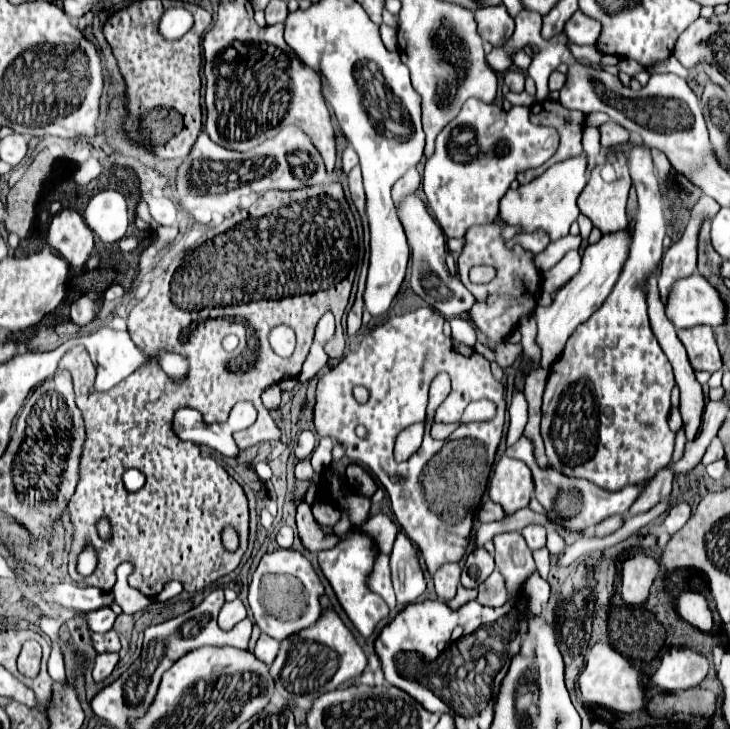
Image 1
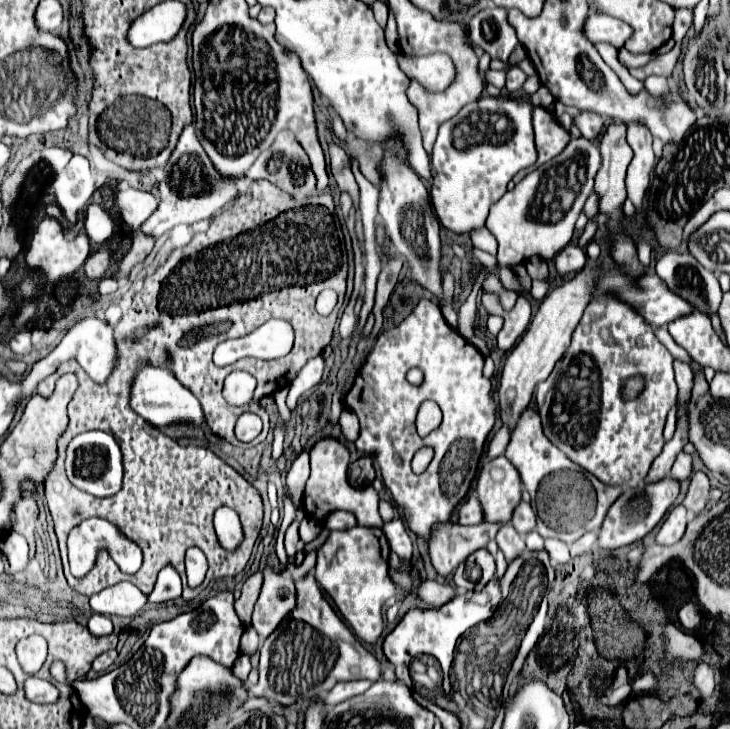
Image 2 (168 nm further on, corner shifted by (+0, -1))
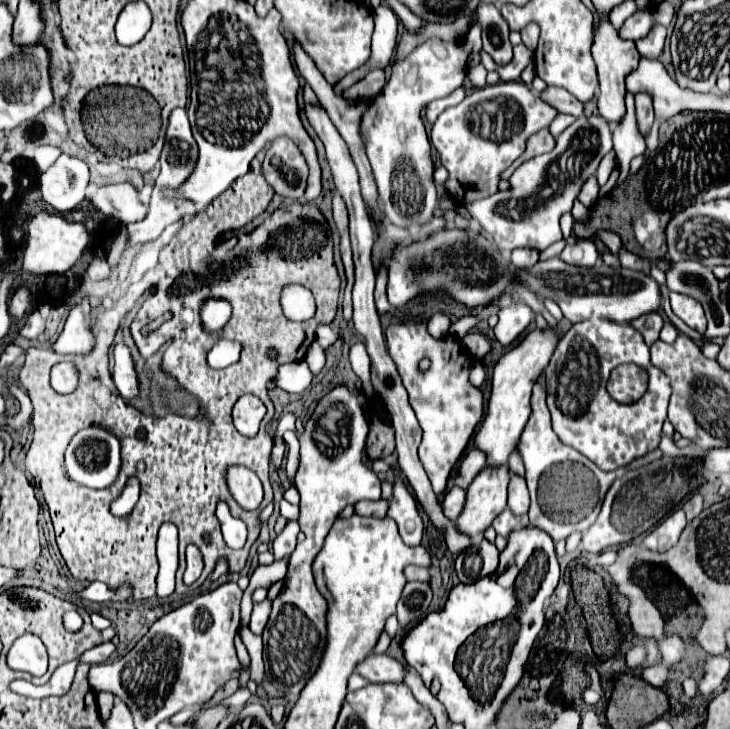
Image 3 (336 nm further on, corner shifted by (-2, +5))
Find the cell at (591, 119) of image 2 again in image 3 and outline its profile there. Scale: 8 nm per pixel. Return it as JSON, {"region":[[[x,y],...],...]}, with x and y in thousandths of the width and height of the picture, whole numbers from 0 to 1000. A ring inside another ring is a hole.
{"region":[[[751,118],[745,126],[740,126],[740,137],[756,143],[764,154],[784,156],[784,159],[797,159],[797,151],[800,151],[795,137],[789,137],[784,129],[762,118]]]}

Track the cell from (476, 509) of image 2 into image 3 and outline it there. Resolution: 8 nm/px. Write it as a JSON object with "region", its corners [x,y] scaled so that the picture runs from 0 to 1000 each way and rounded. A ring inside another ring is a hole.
{"region":[[[619,667],[616,672],[611,672],[608,683],[603,686],[603,694],[605,694],[611,711],[616,711],[616,713],[627,711],[627,705],[633,702],[633,694],[636,694],[636,678],[638,675],[627,667]]]}

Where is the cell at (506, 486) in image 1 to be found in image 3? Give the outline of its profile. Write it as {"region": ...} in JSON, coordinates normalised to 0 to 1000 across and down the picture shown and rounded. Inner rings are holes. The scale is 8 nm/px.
{"region":[[[663,642],[641,667],[638,689],[630,711],[625,711],[625,724],[644,738],[658,738],[660,730],[674,719],[674,713],[693,697],[693,669],[696,669],[696,642]]]}

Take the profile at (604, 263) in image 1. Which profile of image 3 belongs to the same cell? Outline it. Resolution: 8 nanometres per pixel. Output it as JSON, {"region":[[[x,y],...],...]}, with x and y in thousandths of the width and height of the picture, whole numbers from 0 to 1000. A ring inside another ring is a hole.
{"region":[[[732,453],[726,455],[712,475],[690,486],[674,510],[674,538],[668,546],[668,560],[663,568],[663,576],[649,598],[649,615],[666,623],[666,639],[688,639],[696,636],[696,626],[707,617],[712,595],[721,584],[721,576],[726,571],[726,540],[729,529],[753,497],[753,488],[764,472],[762,455],[748,453]]]}

